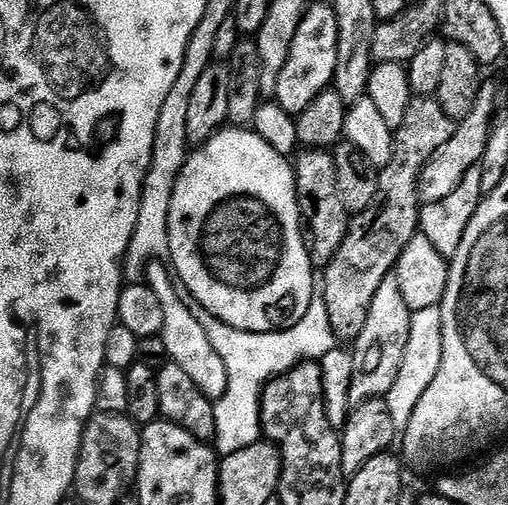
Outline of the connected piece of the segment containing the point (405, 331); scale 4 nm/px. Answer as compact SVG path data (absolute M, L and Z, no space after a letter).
M395 279L384 280L372 299L367 322L352 345L353 373L351 374L350 405L356 406L371 399L388 396L395 378L399 378L399 366L403 366L403 350L410 334L409 310Z

